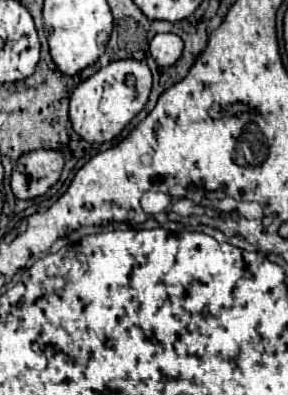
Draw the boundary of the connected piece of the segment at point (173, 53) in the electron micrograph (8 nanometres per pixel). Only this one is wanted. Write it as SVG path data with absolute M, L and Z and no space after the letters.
M156 34L150 42L150 54L160 66L172 66L182 54L182 40L176 34Z

